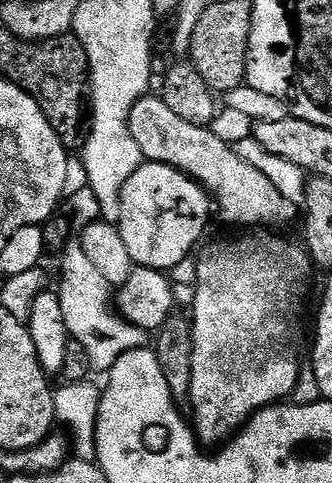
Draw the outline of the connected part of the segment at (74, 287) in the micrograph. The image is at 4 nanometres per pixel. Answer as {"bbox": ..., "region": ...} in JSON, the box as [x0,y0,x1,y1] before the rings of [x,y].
{"bbox":[56,236,149,374],"region":[[[74,236],[72,240],[70,238],[63,245],[63,250],[64,254],[60,260],[62,280],[56,290],[59,303],[62,304],[62,318],[66,321],[69,337],[86,349],[93,371],[106,374],[126,352],[143,349],[149,343],[149,331],[130,325],[117,314],[112,307],[114,287],[91,263],[79,237]]]}

